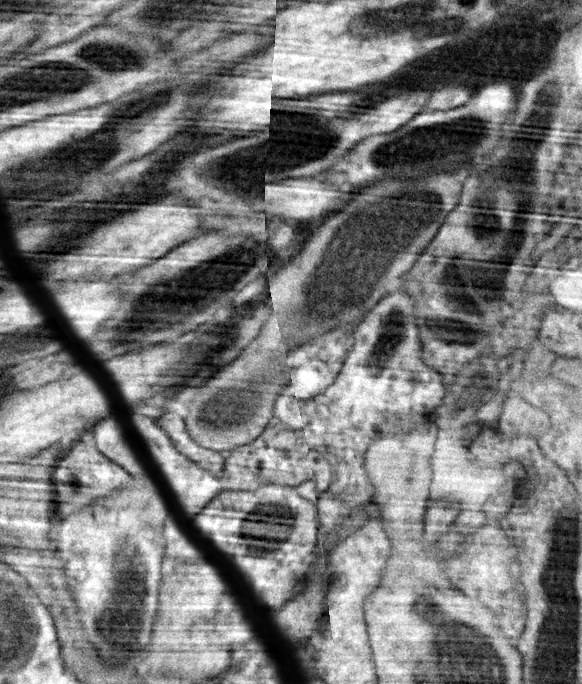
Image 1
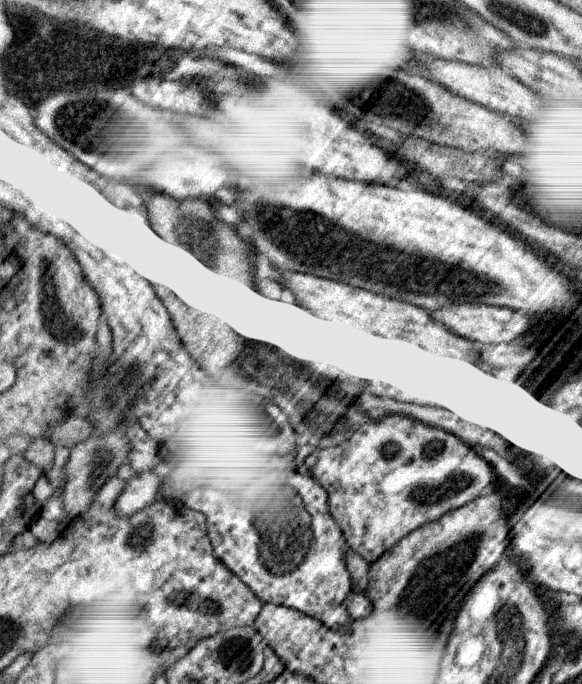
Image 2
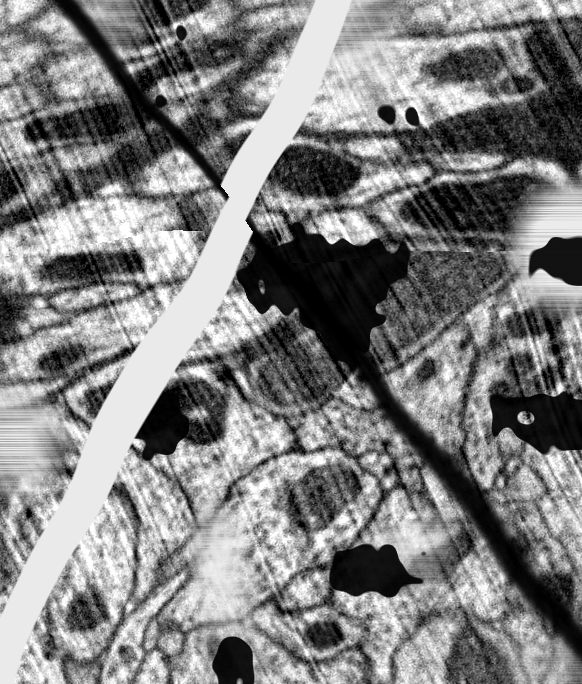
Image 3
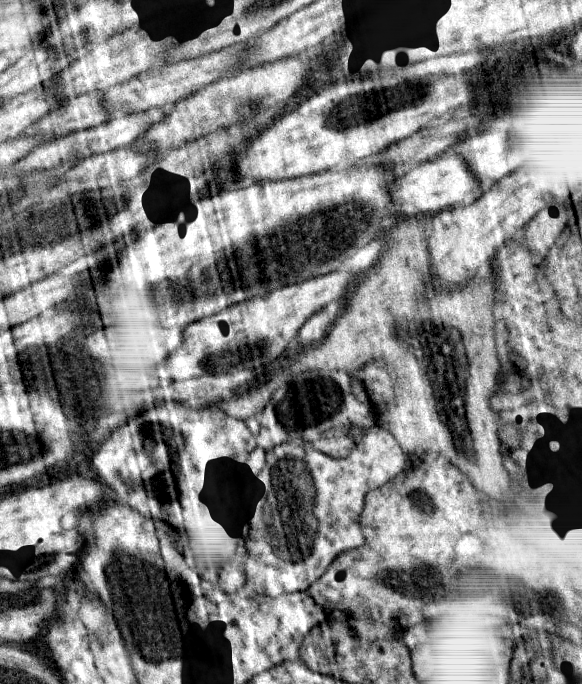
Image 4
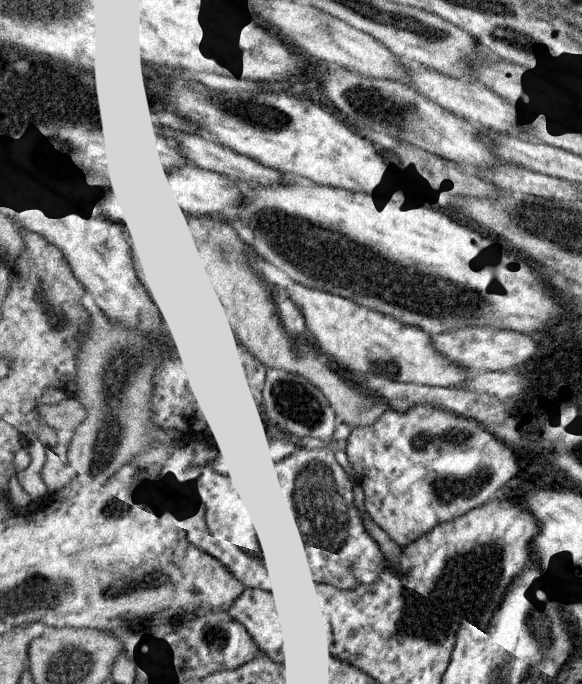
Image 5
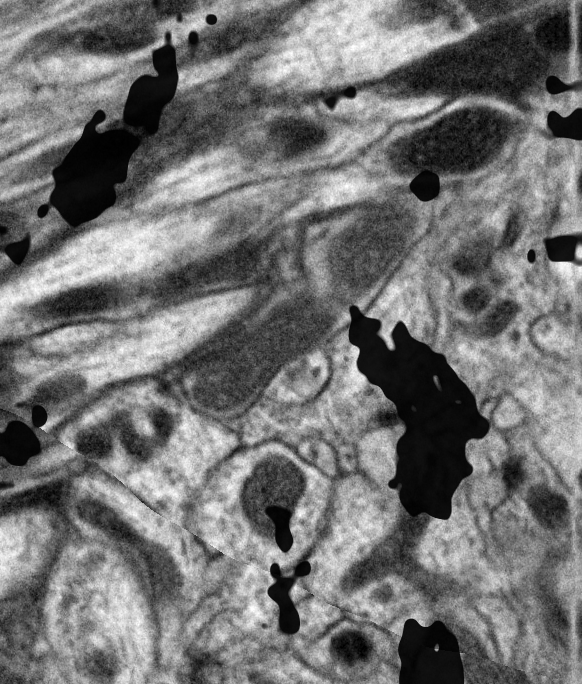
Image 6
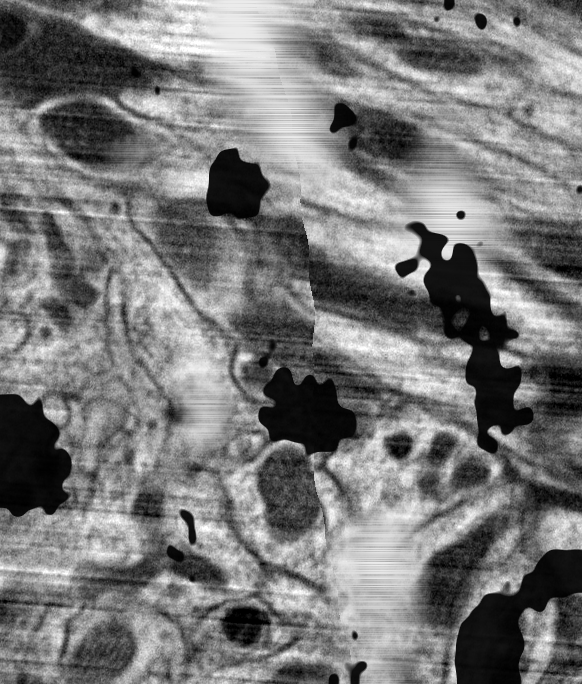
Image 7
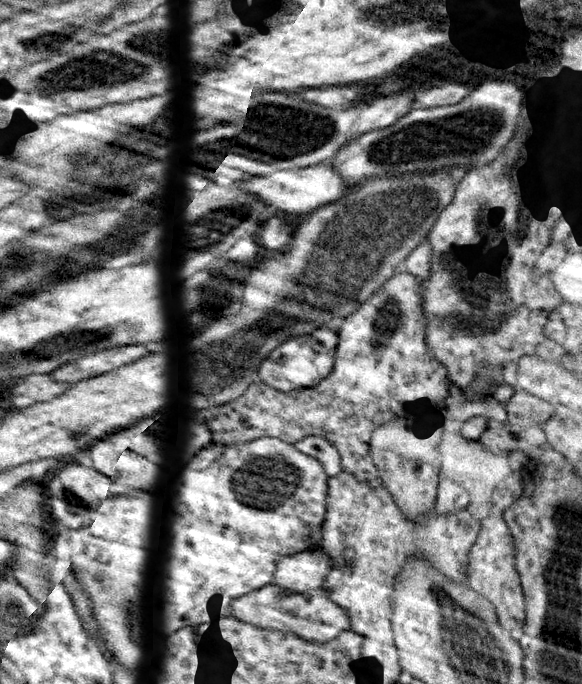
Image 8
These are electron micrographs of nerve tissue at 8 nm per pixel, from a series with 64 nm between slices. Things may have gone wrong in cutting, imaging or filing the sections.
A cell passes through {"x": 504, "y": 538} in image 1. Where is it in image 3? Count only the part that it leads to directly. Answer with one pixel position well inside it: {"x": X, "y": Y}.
{"x": 524, "y": 624}

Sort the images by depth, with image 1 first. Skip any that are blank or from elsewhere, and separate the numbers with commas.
1, 8, 3, 6, 7, 2, 5, 4

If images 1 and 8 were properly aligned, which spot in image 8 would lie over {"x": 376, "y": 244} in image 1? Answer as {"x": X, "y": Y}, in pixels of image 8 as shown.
{"x": 367, "y": 236}

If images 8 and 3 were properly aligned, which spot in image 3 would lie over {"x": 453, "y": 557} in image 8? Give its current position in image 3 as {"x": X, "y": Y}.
{"x": 484, "y": 586}

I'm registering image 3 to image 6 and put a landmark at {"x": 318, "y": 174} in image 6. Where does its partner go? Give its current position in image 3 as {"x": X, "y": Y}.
{"x": 337, "y": 212}

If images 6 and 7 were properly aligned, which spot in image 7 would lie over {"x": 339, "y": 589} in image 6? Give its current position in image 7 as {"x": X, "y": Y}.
{"x": 221, "y": 585}

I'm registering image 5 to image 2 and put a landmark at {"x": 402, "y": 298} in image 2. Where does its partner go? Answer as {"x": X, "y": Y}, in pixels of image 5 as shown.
{"x": 416, "y": 321}

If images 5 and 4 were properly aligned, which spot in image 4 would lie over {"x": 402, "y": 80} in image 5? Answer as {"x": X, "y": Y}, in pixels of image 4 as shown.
{"x": 211, "y": 79}

